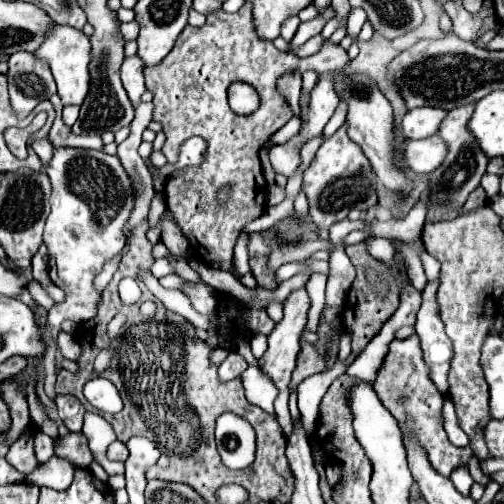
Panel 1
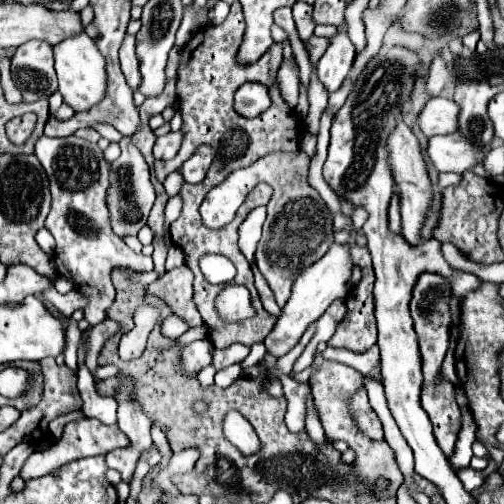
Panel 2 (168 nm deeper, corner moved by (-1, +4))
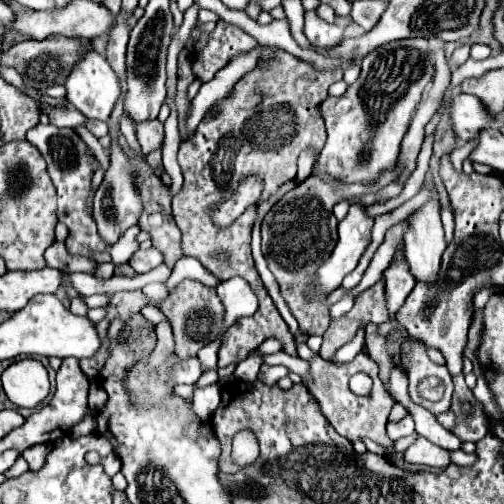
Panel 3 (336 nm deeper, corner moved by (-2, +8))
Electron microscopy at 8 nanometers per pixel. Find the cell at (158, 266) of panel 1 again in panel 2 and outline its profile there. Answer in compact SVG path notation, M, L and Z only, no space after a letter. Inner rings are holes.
M41 136L41 140L37 140L35 144L35 156L43 164L51 182L53 204L45 220L45 228L53 234L57 242L53 260L61 266L63 274L75 282L77 292L87 300L83 314L85 320L95 326L105 320L105 312L113 304L113 284L109 278L113 266L127 266L131 270L150 272L154 269L152 257L135 254L123 242L123 238L119 238L111 230L107 208L111 164L105 160L103 150L97 144L85 142L77 136Z

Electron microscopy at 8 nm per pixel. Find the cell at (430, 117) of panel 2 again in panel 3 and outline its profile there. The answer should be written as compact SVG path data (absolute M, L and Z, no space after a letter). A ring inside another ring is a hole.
M454 94L450 106L452 128L462 142L476 138L484 128L488 128L494 122L494 116L486 110L478 96Z

